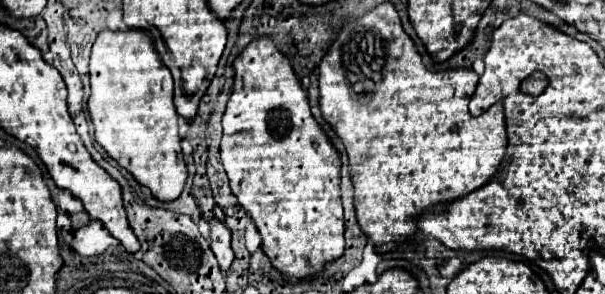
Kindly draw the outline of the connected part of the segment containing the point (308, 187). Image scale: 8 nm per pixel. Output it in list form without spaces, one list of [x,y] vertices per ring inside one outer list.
[[[256,37],[254,41],[250,41],[244,51],[236,57],[234,61],[234,93],[228,99],[224,117],[222,117],[222,127],[224,127],[224,135],[222,135],[222,143],[220,143],[220,153],[222,153],[222,165],[228,173],[230,179],[230,189],[232,193],[238,197],[238,203],[250,211],[252,221],[256,223],[260,235],[262,235],[262,249],[264,253],[270,257],[272,265],[276,265],[276,269],[280,269],[284,275],[288,277],[310,277],[316,271],[322,269],[324,263],[338,259],[344,253],[344,217],[342,217],[342,201],[340,201],[340,155],[336,151],[336,147],[332,145],[332,141],[328,139],[326,131],[316,123],[312,111],[310,111],[310,103],[308,103],[308,95],[306,89],[302,87],[300,79],[296,77],[292,63],[288,61],[288,57],[284,57],[276,45],[272,45],[270,37]]]

